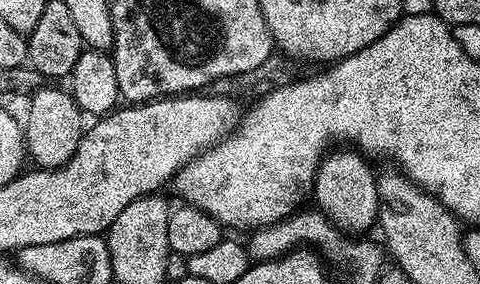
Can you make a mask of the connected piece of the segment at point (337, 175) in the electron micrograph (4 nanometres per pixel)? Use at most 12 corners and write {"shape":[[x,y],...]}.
{"shape":[[360,151],[319,163],[313,202],[348,236],[379,220],[379,179]]}

